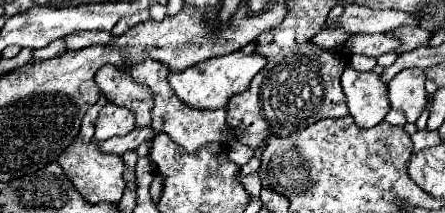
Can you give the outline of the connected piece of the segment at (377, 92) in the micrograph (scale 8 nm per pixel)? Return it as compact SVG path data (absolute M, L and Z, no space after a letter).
M347 67L341 75L343 93L347 97L349 113L361 127L375 127L385 119L389 109L387 85L381 83L379 75L373 71L355 71Z

